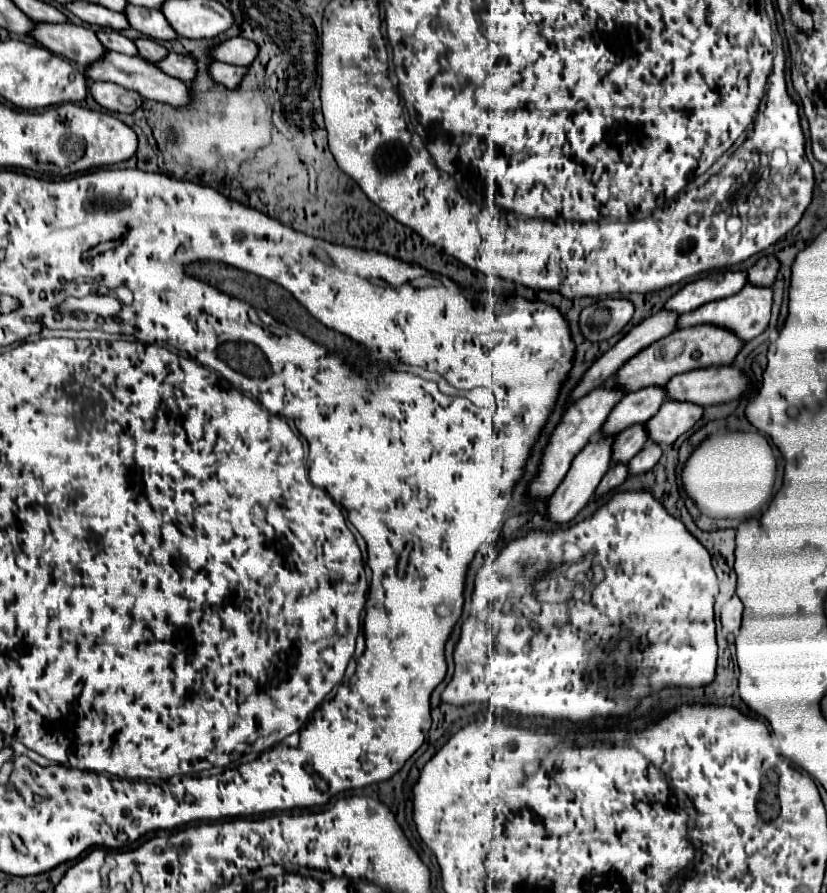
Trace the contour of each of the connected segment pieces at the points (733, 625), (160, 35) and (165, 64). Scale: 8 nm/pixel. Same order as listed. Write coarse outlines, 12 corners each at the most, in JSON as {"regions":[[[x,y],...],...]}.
{"regions":[[[731,597],[721,609],[723,631],[737,633],[743,603]],[[129,5],[129,25],[155,41],[177,39],[159,9]],[[169,53],[157,63],[161,71],[185,83],[195,81],[197,61]]]}

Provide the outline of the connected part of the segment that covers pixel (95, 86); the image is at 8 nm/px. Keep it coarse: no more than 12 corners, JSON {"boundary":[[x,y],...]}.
{"boundary":[[93,81],[93,99],[113,113],[133,113],[143,97],[109,81]]}

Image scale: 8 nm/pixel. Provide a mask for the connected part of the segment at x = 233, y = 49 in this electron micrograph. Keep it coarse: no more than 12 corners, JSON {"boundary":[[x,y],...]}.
{"boundary":[[243,37],[213,49],[217,61],[251,65],[259,45]]}

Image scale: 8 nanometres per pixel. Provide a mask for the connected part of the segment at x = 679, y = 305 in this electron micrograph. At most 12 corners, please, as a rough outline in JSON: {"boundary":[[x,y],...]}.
{"boundary":[[717,271],[681,287],[665,309],[681,315],[735,295],[745,271]]}

